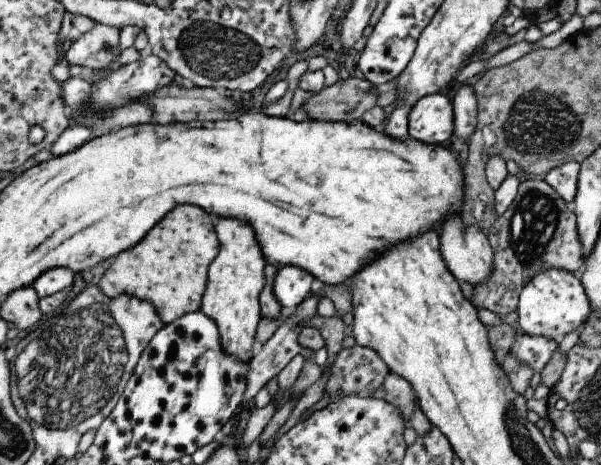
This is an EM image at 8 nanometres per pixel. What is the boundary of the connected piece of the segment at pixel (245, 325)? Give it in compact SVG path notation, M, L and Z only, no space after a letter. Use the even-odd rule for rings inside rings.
M218 219L214 223L218 239L218 254L207 270L207 281L198 311L214 323L218 331L219 345L224 353L238 361L249 363L251 345L255 341L255 329L261 321L258 295L264 287L265 261L254 241L250 225L238 219Z

